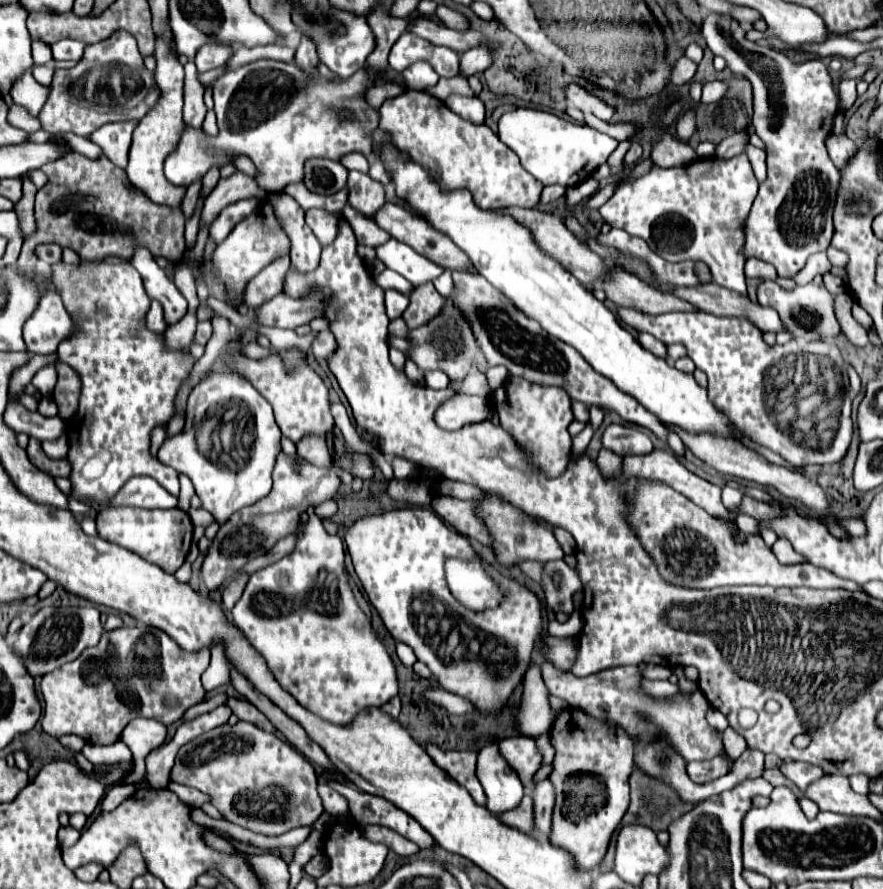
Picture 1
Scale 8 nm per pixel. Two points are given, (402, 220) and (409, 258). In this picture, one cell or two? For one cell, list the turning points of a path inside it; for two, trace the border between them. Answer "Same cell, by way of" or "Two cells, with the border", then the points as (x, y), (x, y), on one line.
Two cells, with the border (392, 238), (405, 243), (405, 245), (409, 245), (419, 255), (423, 255), (424, 258), (437, 263)

